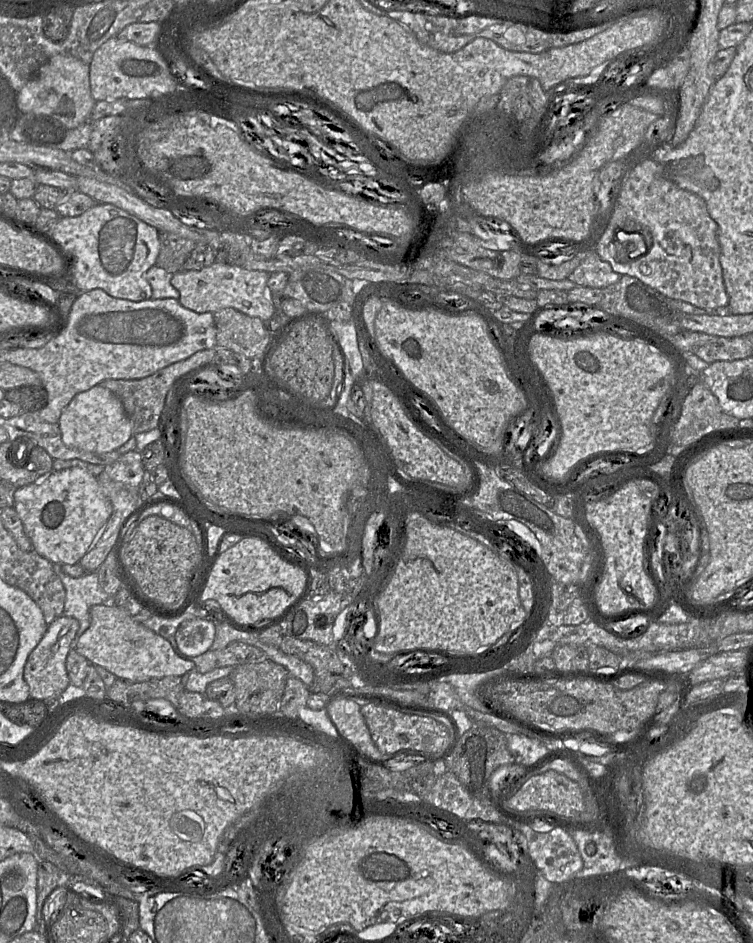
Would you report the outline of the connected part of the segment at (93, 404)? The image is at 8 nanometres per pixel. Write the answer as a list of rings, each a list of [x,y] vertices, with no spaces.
[[[100,385],[74,396],[62,411],[58,424],[66,446],[93,453],[117,450],[134,435],[132,422],[121,400]]]

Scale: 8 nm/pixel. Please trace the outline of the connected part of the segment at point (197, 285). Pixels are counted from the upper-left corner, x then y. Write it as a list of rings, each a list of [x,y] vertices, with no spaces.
[[[213,263],[200,270],[181,270],[173,274],[171,285],[179,292],[180,304],[196,313],[215,313],[225,308],[233,308],[251,317],[268,320],[276,313],[276,308],[268,295],[267,281],[270,273],[248,270],[226,263]]]

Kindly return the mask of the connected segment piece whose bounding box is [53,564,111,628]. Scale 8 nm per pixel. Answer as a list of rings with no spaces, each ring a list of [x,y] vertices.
[[[53,564],[53,569],[66,591],[63,616],[75,618],[79,628],[89,628],[90,609],[109,603],[111,599],[99,585],[98,573],[85,573],[82,577],[73,578],[62,571],[62,564]]]

